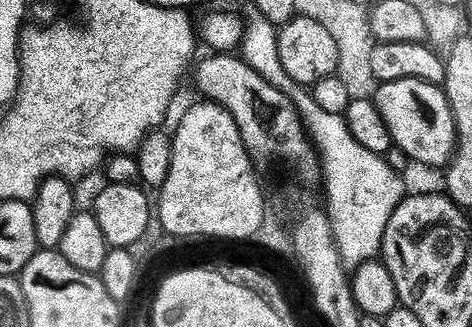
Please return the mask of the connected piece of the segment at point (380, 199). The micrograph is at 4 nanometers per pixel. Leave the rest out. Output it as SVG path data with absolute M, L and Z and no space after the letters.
M257 17L255 21L250 22L246 28L242 47L243 61L247 62L249 70L262 76L262 80L272 83L277 90L290 96L295 109L304 120L311 141L324 157L322 169L326 194L328 190L326 213L332 223L332 236L336 241L340 260L348 268L373 261L381 253L390 216L394 216L398 204L406 197L403 177L393 172L388 161L381 155L366 152L366 148L362 148L362 144L358 144L354 136L350 136L350 128L344 123L344 115L322 112L322 108L318 108L311 89L295 82L286 72L286 68L282 68L277 27L261 17Z

